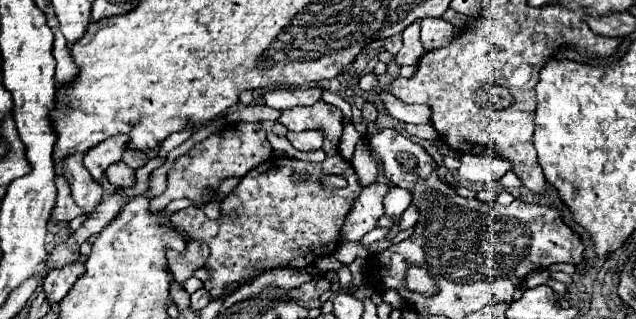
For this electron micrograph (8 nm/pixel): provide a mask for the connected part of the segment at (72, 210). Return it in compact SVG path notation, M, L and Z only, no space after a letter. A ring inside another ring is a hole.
M62 176L56 178L56 188L58 188L58 202L56 202L54 210L52 210L52 220L56 220L56 222L70 222L70 220L74 220L76 216L84 214L84 212L76 206L76 202L72 200L68 182L66 182Z

